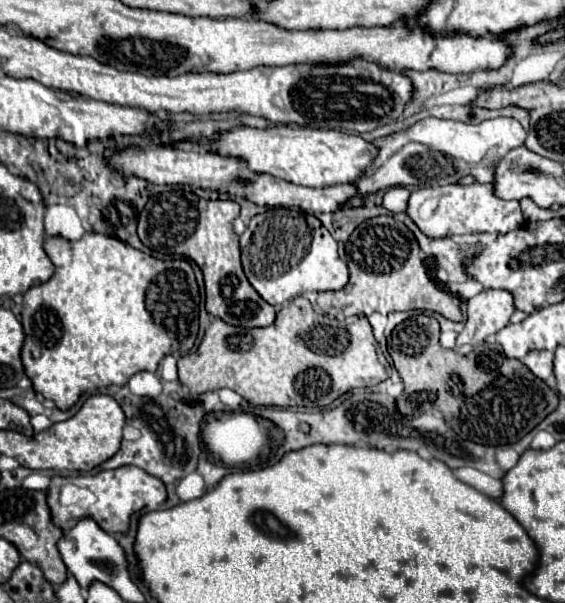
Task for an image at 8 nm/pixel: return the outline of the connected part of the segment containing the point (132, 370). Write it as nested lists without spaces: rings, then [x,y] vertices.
[[[85,232],[83,238],[75,242],[61,236],[45,238],[45,252],[57,270],[47,282],[29,288],[23,294],[21,324],[25,330],[25,344],[21,358],[35,392],[53,400],[57,408],[69,410],[89,388],[95,390],[111,384],[125,386],[129,378],[141,370],[155,372],[165,354],[171,354],[173,350],[187,354],[193,348],[201,296],[193,268],[187,260],[159,260],[119,238],[99,232]]]

